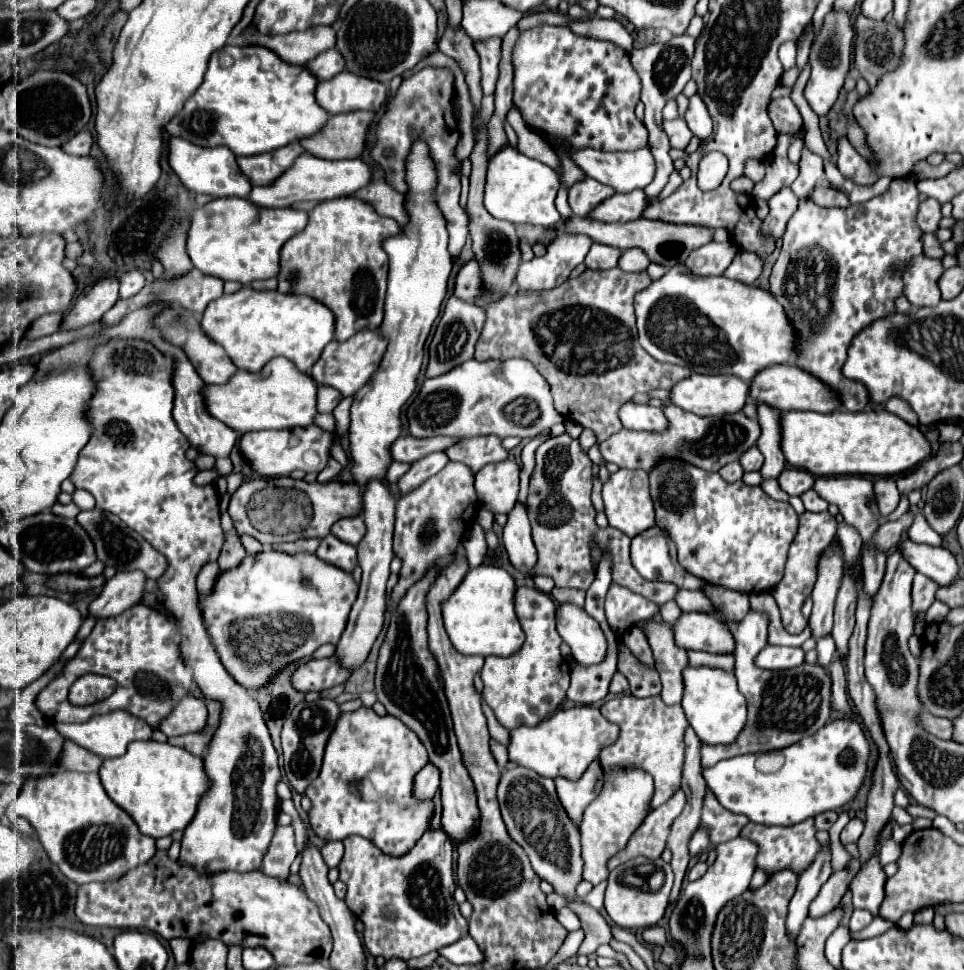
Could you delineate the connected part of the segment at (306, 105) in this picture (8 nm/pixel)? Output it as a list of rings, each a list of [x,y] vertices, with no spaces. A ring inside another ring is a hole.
[[[226,45],[224,51],[234,57],[232,67],[220,67],[218,57],[220,53],[212,53],[208,71],[204,77],[204,83],[198,87],[194,97],[190,97],[182,111],[176,113],[168,125],[164,127],[172,137],[182,137],[190,143],[196,143],[200,147],[216,147],[226,145],[234,155],[258,155],[260,151],[274,151],[288,143],[300,141],[308,135],[314,135],[324,127],[328,121],[328,113],[316,103],[314,89],[318,85],[316,77],[306,67],[300,65],[288,65],[284,63],[274,51],[266,47],[252,47],[252,45]]]

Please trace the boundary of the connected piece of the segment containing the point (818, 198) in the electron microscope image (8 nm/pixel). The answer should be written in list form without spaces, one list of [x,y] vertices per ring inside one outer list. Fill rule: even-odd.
[[[816,187],[810,197],[820,207],[848,207],[850,205],[848,195],[834,187]]]

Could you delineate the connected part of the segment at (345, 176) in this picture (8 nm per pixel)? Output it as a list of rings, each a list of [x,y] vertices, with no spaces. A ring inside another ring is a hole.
[[[306,153],[306,155],[300,155],[300,159],[296,159],[296,163],[292,163],[292,167],[288,167],[288,171],[284,171],[284,175],[280,175],[280,179],[272,183],[272,187],[252,187],[248,201],[256,203],[258,207],[290,207],[304,199],[324,201],[324,199],[350,195],[362,189],[364,185],[368,185],[370,179],[372,179],[372,169],[368,163],[360,159],[326,161]]]

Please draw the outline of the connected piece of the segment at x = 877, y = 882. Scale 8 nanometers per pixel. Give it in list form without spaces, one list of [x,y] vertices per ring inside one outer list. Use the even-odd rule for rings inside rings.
[[[872,857],[850,883],[854,907],[866,909],[874,917],[878,917],[880,903],[884,901],[884,883],[886,875],[882,871],[882,865],[878,863],[878,857]]]

